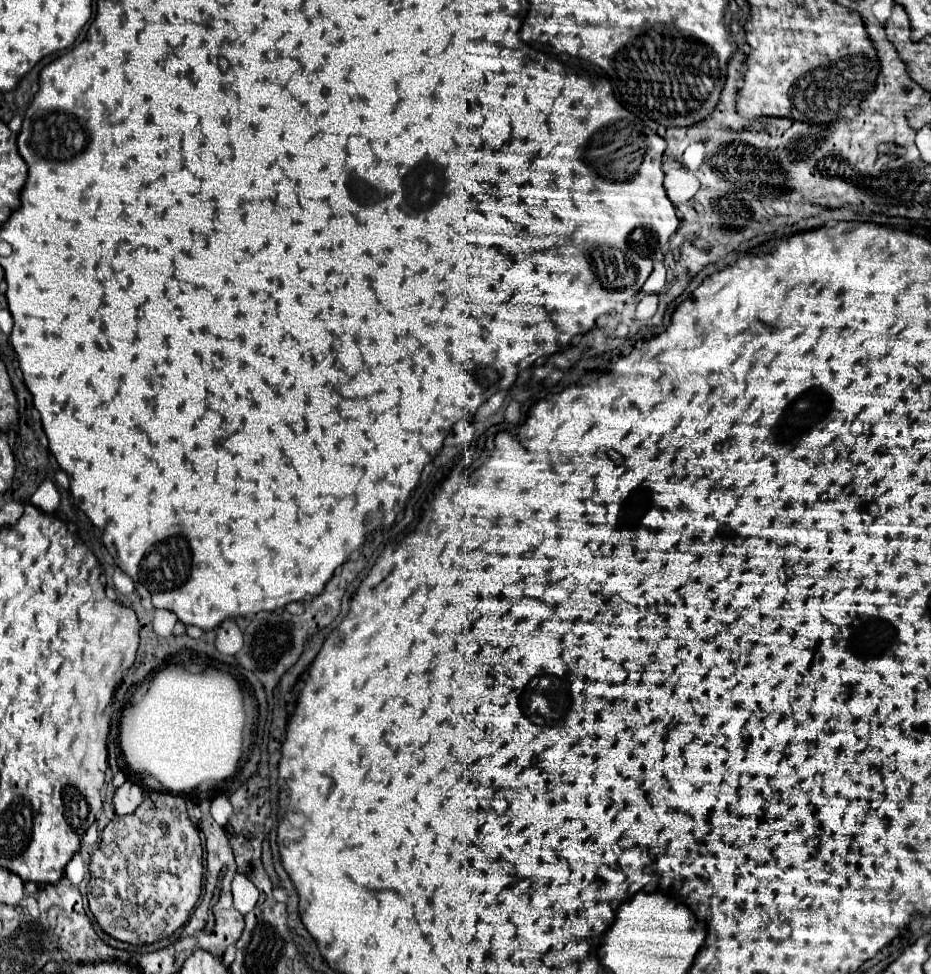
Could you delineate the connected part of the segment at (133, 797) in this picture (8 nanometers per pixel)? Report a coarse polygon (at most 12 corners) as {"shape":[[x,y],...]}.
{"shape":[[125,781],[113,797],[117,815],[133,813],[143,799],[135,781]]}

